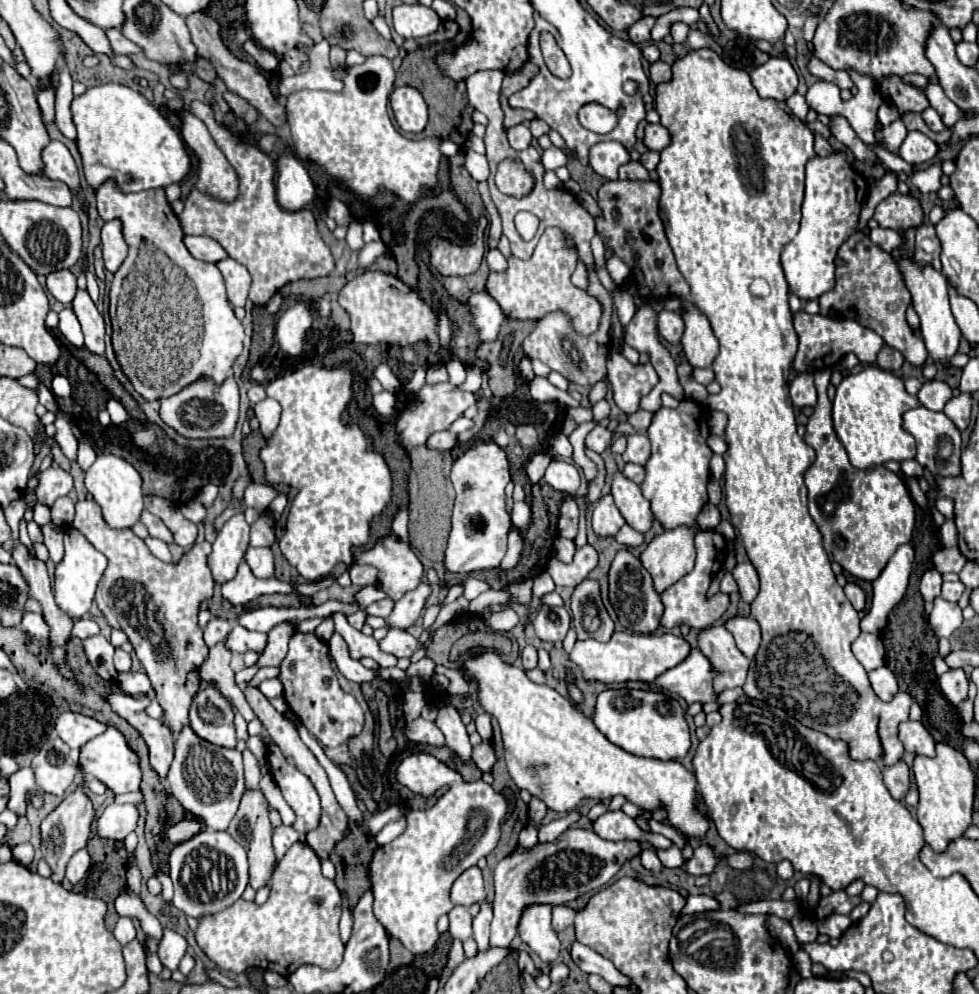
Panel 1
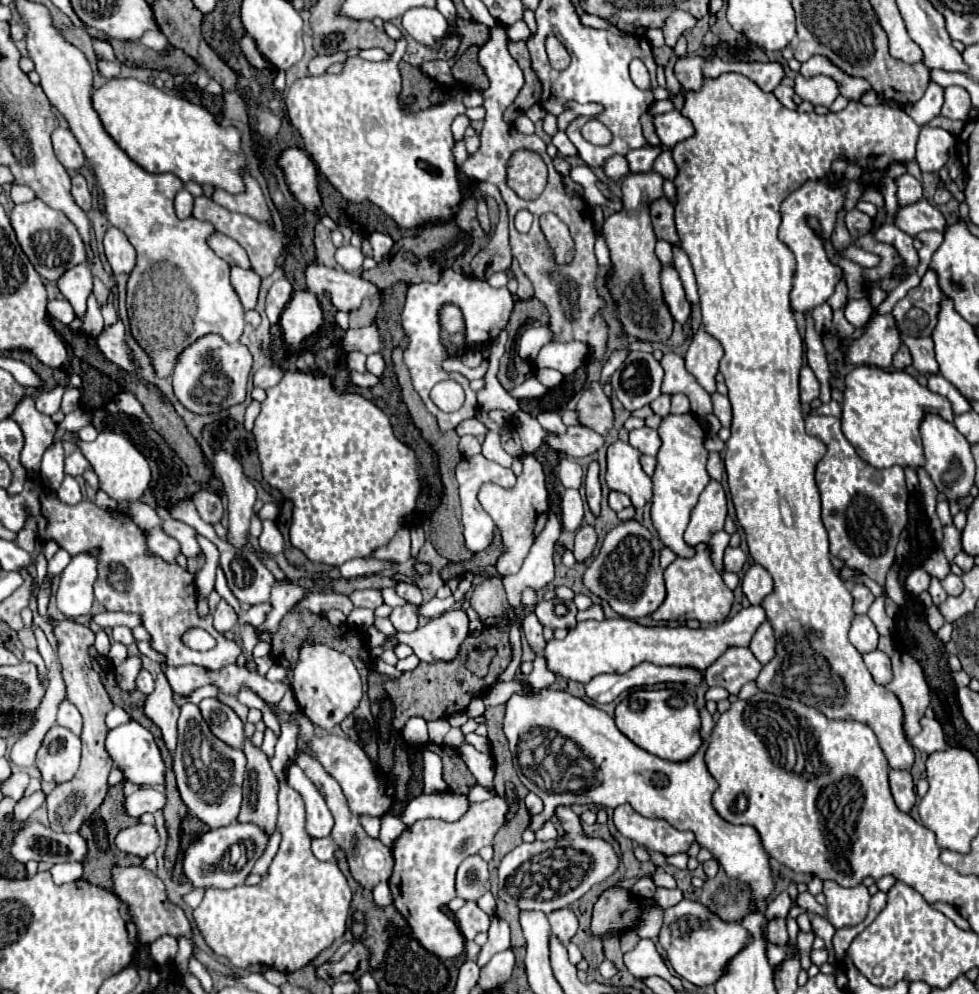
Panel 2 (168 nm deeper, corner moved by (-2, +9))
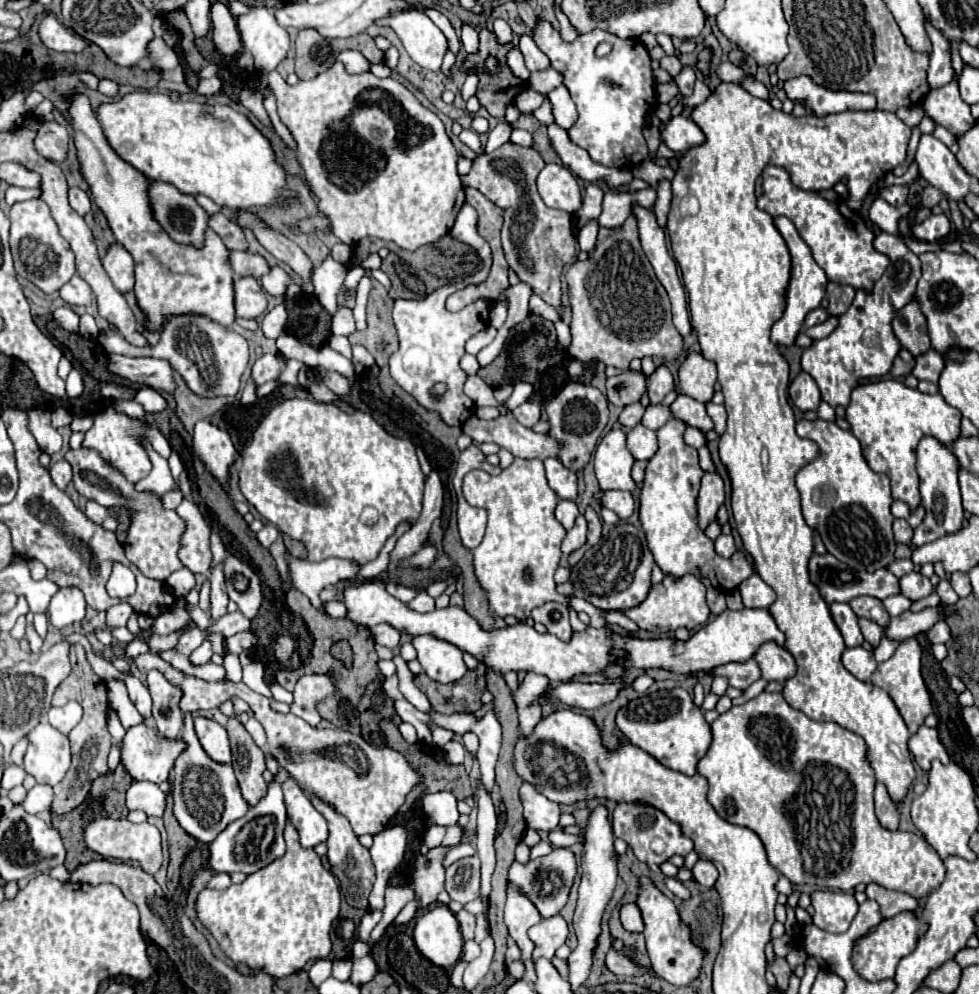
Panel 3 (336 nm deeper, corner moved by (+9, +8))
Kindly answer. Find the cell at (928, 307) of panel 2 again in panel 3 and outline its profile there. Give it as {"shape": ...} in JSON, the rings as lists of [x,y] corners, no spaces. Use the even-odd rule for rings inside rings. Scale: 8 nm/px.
{"shape":[[[914,297],[910,303],[896,311],[892,331],[898,337],[900,345],[912,355],[920,355],[930,349],[930,337],[926,337],[926,317],[918,313],[918,301],[914,301]]]}

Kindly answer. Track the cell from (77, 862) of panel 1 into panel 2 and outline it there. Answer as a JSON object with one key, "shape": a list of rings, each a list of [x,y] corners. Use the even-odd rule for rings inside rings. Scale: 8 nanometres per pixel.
{"shape":[[[33,820],[15,834],[9,852],[19,864],[35,860],[53,866],[61,862],[81,862],[87,854],[87,842],[77,832],[53,832],[49,826]]]}

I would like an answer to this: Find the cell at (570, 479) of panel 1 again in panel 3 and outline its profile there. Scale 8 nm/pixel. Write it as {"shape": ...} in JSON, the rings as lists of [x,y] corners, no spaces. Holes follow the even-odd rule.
{"shape":[[[546,459],[544,461],[546,467],[546,477],[548,477],[548,485],[552,487],[552,491],[560,497],[560,499],[576,499],[578,495],[578,479],[576,473],[566,469],[562,465],[562,461],[558,459]]]}

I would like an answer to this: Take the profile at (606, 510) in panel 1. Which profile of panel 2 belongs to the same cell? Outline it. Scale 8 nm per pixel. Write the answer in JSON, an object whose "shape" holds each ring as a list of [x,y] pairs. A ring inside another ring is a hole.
{"shape":[[[611,492],[611,494],[609,494],[609,506],[611,506],[615,512],[619,512],[619,510],[623,510],[623,508],[627,508],[627,506],[633,506],[633,504],[631,504],[631,498],[629,498],[627,494]]]}

